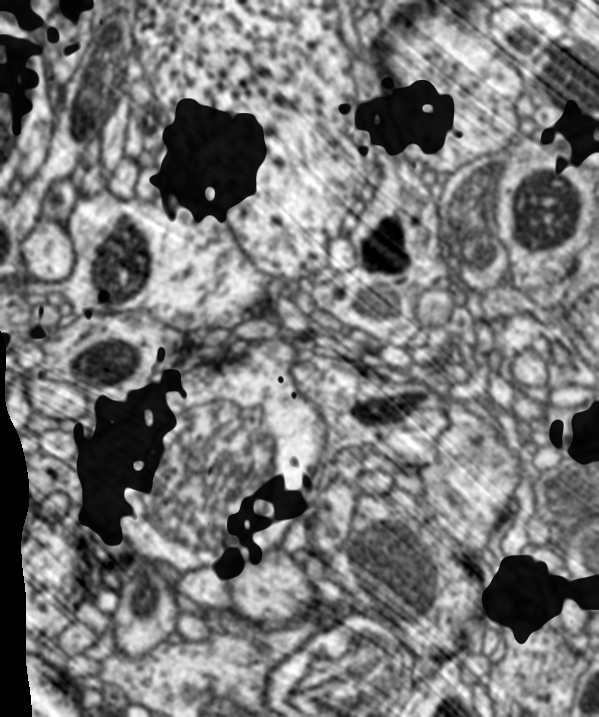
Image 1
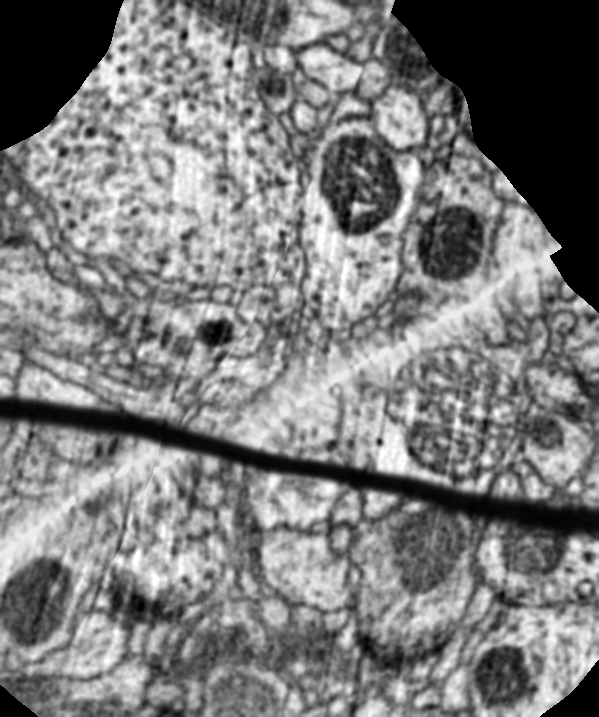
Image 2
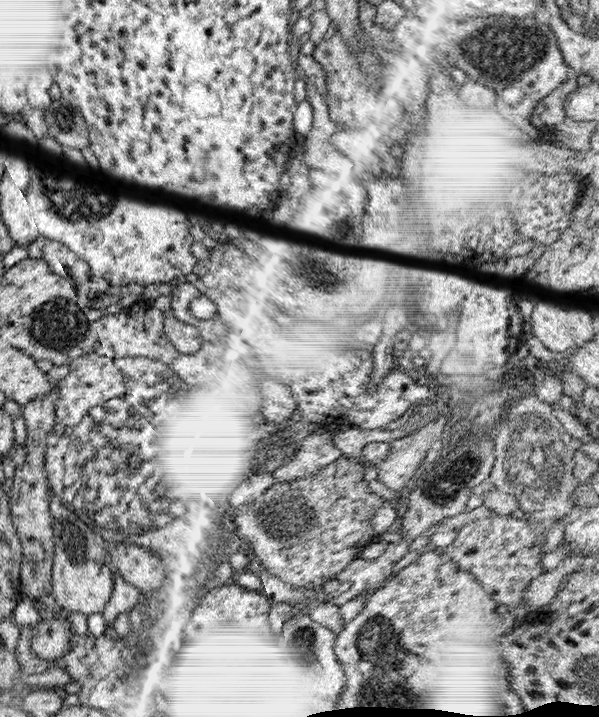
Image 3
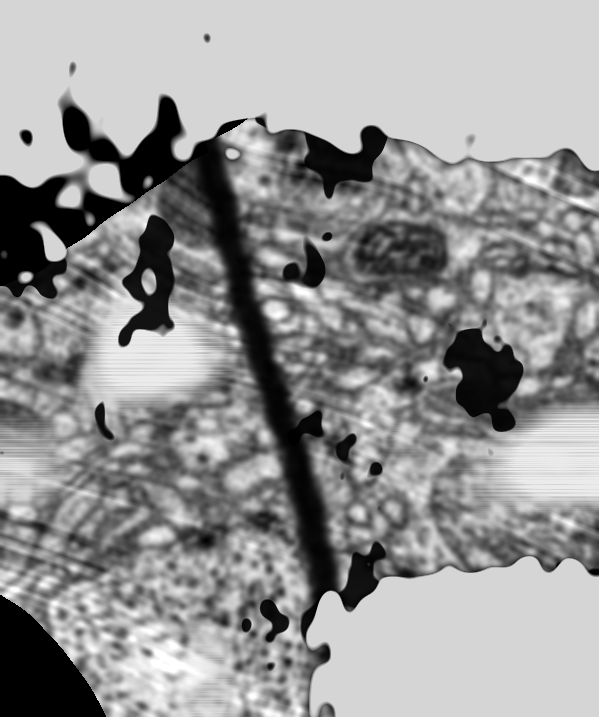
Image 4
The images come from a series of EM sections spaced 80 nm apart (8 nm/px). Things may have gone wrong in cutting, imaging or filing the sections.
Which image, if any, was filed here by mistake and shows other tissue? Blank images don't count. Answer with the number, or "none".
none

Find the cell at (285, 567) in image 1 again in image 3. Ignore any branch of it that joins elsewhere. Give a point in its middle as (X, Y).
(137, 567)

